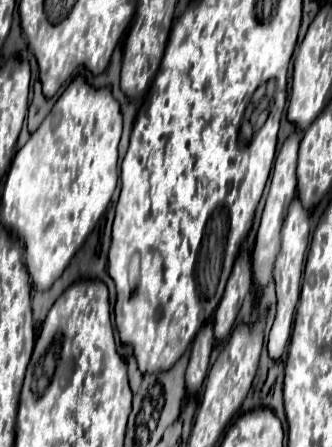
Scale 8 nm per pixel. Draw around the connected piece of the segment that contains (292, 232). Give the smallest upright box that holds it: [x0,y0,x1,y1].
[269,198,309,360]

